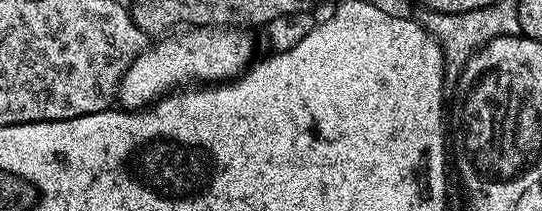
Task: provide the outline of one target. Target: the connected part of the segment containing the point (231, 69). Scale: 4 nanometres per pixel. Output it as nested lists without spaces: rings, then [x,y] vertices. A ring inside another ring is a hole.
[[[194,27],[181,35],[167,35],[155,40],[126,69],[122,82],[118,84],[117,104],[129,110],[144,109],[153,105],[159,97],[165,97],[179,87],[234,80],[246,72],[255,56],[254,41],[246,33],[249,32],[242,27],[229,29]]]

